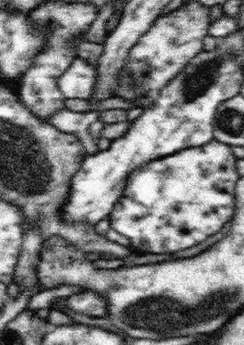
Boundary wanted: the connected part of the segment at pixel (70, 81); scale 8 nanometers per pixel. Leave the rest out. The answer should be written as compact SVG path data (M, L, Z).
M79 57L73 59L73 65L57 79L57 86L64 97L87 100L98 83L97 69Z

